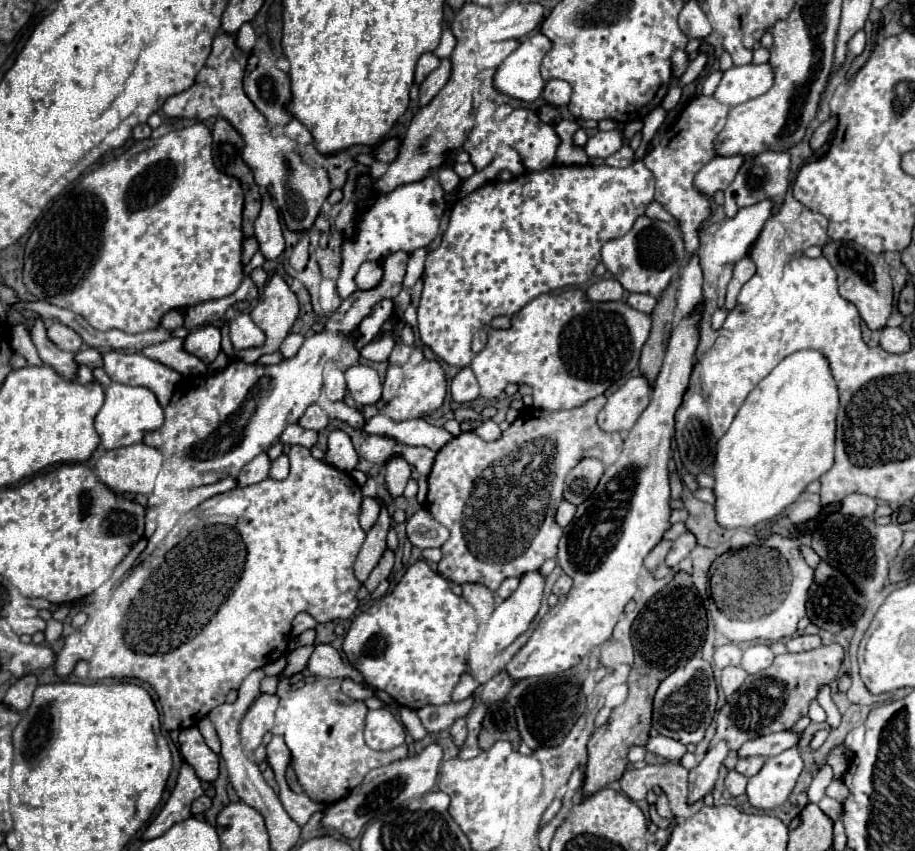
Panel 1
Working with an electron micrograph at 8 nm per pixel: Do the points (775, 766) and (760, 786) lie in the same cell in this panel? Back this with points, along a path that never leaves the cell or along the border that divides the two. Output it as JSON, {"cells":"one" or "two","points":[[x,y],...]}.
{"cells":"one","points":[[766,777]]}

